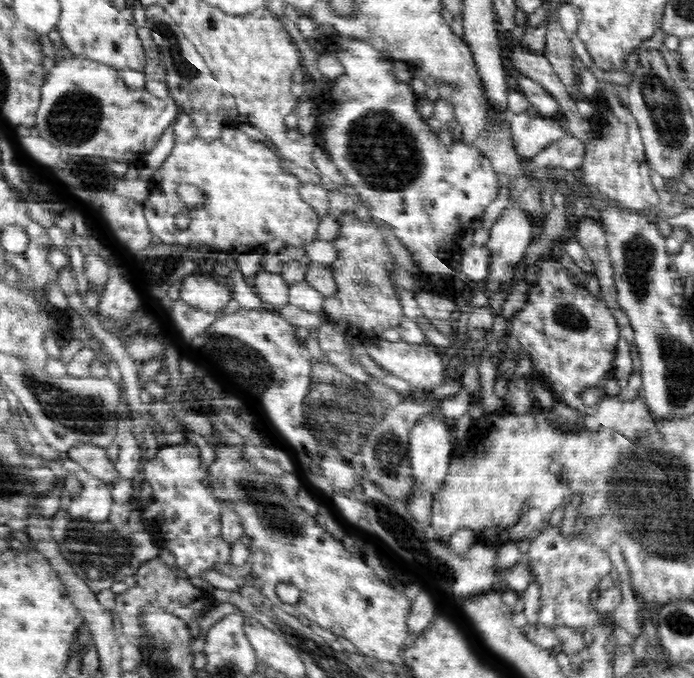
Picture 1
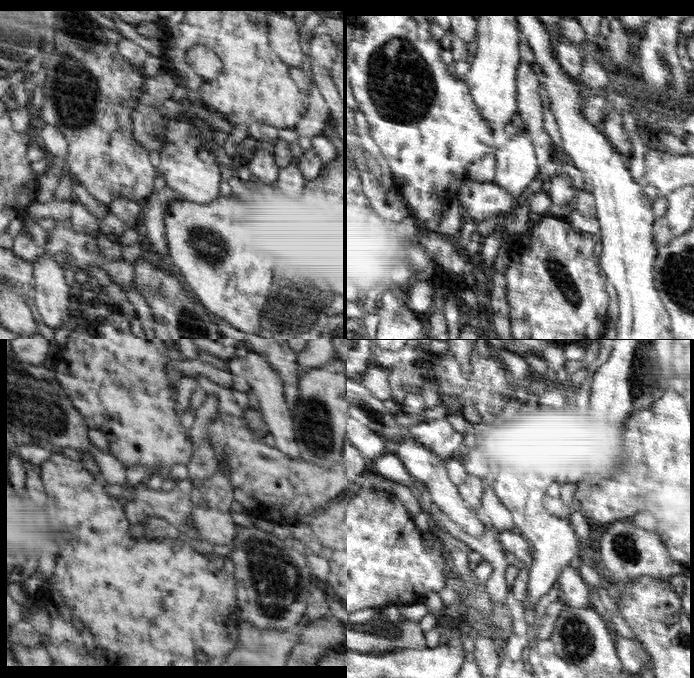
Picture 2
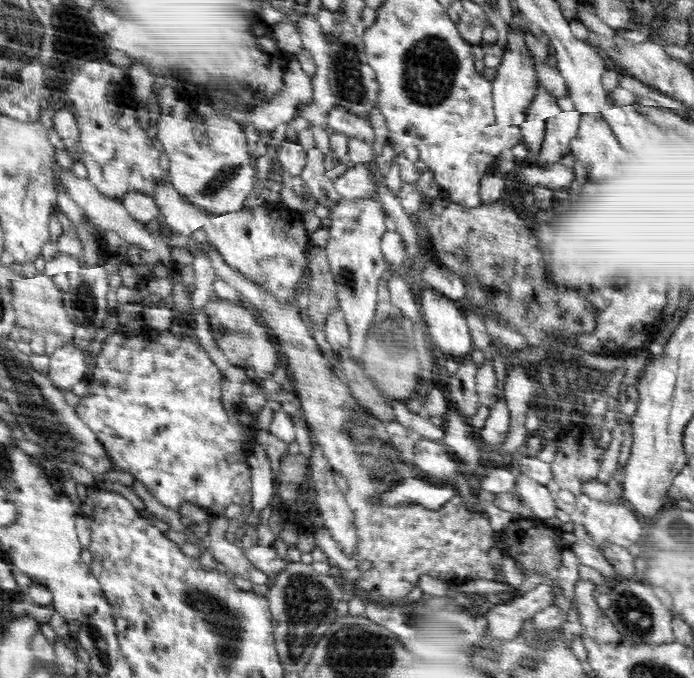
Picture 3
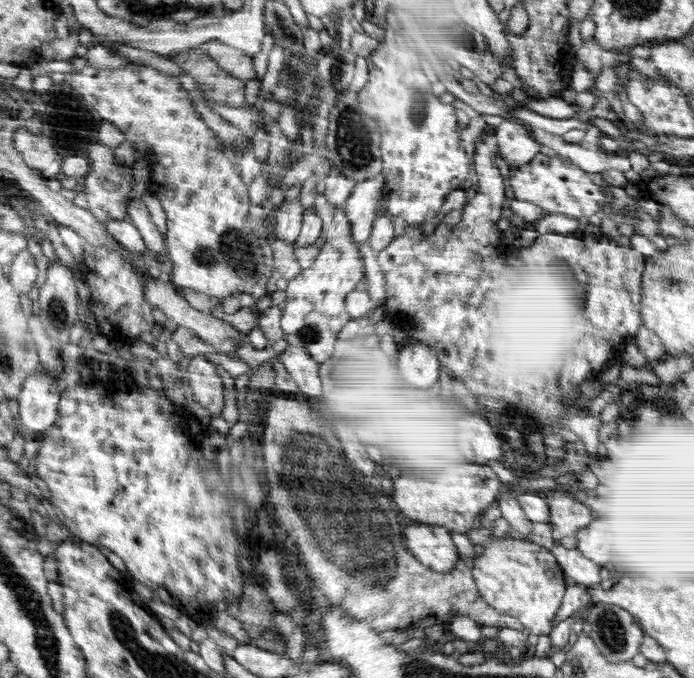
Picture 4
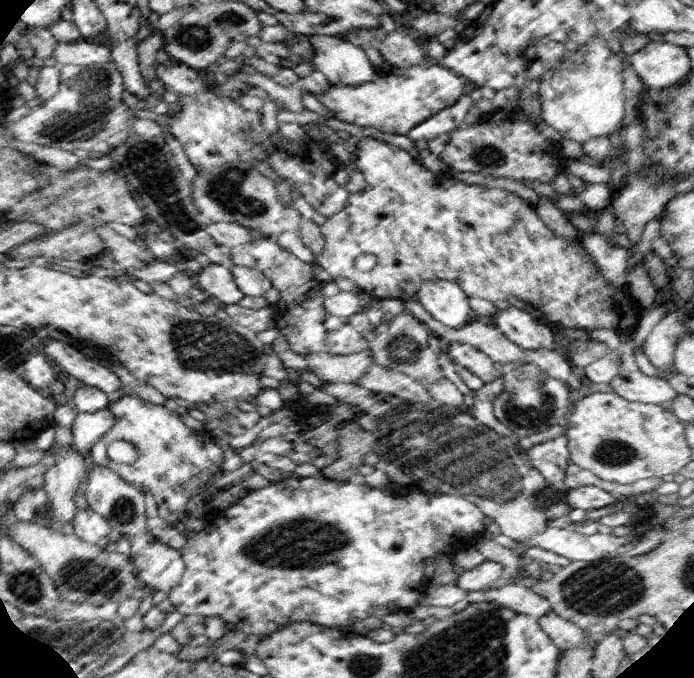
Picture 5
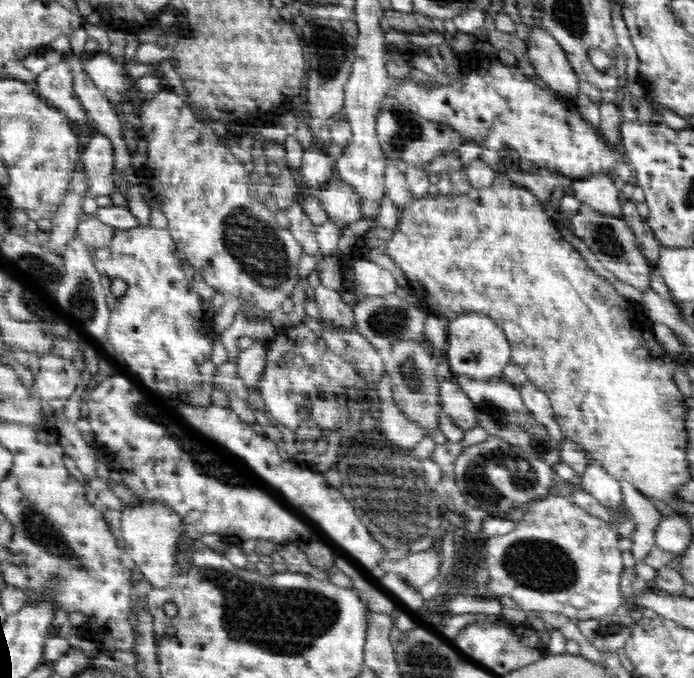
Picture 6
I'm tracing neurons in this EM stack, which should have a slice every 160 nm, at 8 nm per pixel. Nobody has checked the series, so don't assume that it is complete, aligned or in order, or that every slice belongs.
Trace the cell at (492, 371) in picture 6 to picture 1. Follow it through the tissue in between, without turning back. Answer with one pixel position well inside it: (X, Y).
(431, 453)

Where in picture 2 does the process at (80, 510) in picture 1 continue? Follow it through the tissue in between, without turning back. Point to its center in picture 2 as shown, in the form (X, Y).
(31, 344)

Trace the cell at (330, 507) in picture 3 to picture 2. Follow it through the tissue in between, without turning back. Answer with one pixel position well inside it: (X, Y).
(264, 382)

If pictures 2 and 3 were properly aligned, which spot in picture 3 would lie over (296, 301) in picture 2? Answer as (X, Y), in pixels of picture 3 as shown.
(337, 296)

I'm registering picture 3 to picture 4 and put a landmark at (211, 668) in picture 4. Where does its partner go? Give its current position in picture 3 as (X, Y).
(239, 575)

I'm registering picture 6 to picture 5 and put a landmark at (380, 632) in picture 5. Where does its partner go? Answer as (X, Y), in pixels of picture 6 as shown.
(235, 558)

